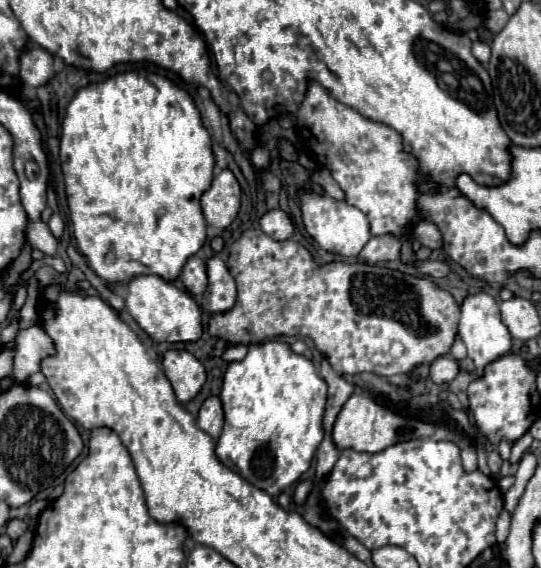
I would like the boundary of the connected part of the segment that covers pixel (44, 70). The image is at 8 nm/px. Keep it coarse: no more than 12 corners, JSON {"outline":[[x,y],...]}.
{"outline":[[28,43],[20,55],[20,79],[40,87],[54,75],[52,55]]}

